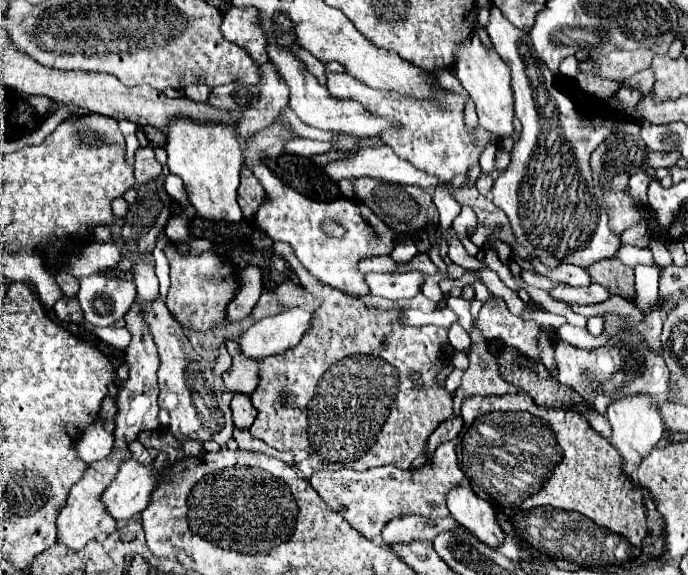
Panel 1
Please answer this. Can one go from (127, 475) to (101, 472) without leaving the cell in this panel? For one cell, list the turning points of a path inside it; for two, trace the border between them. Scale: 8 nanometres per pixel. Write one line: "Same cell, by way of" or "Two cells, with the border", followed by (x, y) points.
Two cells, with the border (119, 526), (104, 508), (101, 495), (111, 484), (111, 481), (115, 479), (121, 463), (132, 458)

